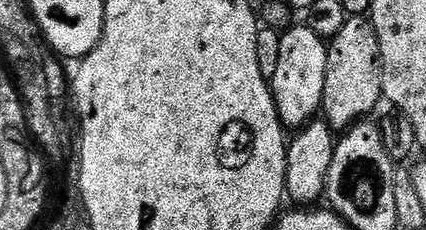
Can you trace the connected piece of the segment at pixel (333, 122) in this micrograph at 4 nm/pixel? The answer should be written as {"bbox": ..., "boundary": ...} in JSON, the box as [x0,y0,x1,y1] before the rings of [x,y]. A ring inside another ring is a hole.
{"bbox":[320,16,382,132],"boundary":[[[351,16],[343,29],[328,43],[327,80],[323,80],[320,113],[334,131],[344,132],[350,126],[368,119],[377,105],[382,105],[381,49],[372,21],[365,16]]]}

